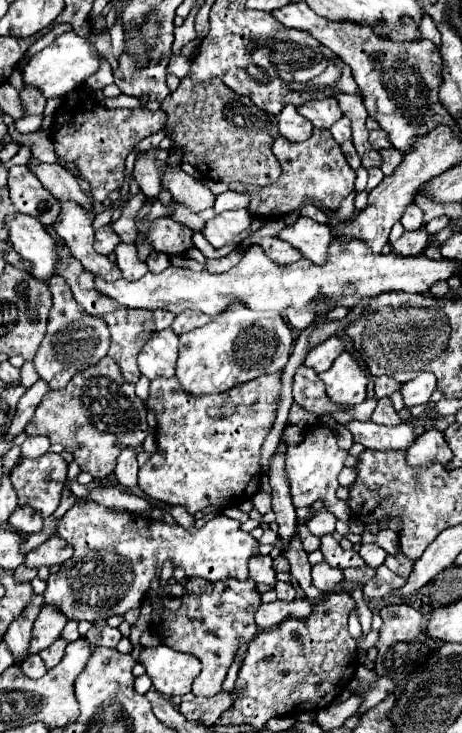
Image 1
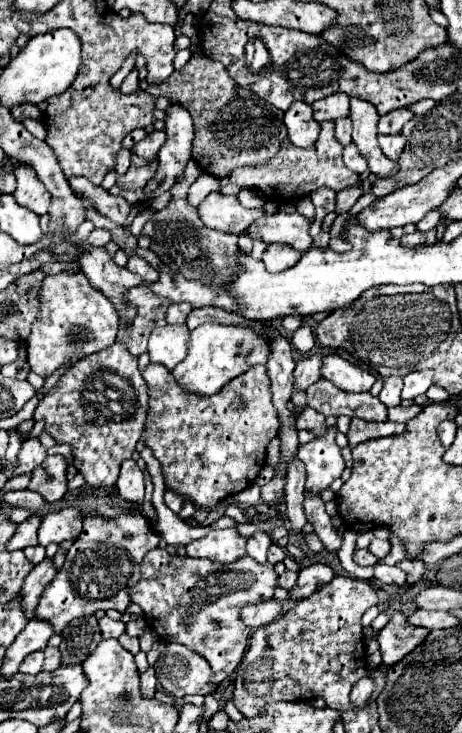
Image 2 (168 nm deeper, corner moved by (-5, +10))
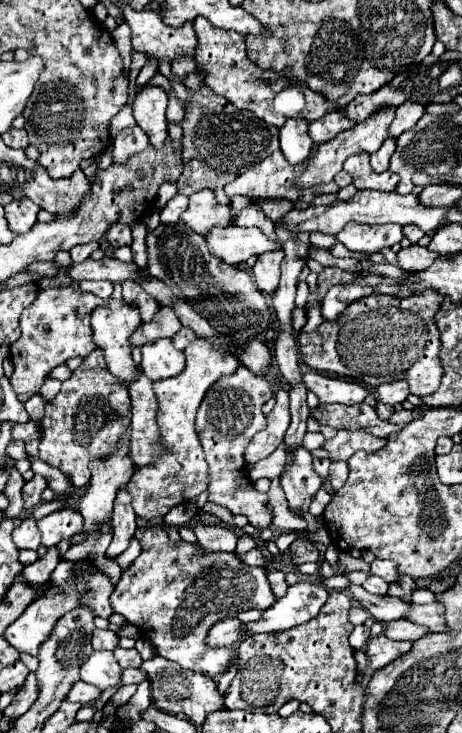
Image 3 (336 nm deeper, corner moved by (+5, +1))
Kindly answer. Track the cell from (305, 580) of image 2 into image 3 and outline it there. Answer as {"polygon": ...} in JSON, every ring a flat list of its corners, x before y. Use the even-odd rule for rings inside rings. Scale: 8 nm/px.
{"polygon":[[300,581,288,587,288,593,282,599,276,599,276,603,262,613,260,621,246,623,242,627,244,637,258,633,278,633,302,625,320,613,326,599,328,591,320,583]]}

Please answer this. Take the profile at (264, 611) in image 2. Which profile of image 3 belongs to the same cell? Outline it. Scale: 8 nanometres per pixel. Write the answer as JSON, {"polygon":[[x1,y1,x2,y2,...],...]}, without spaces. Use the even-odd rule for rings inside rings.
{"polygon":[[238,619,218,621,206,635,206,645,210,647,232,647,242,639,242,623]]}

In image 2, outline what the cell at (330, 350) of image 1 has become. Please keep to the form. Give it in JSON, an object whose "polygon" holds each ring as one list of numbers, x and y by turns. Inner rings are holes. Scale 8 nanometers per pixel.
{"polygon":[[326,352,320,354,308,354,304,356,294,370,294,386,298,390,306,390,310,384,322,378,322,362,326,358]]}

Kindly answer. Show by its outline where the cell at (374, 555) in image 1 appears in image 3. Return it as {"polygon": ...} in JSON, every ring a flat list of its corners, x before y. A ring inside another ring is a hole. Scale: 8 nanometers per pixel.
{"polygon":[[376,559,370,565,370,573,382,577,386,583,398,583,398,579,400,579,398,563,396,561,380,561,380,559]]}

